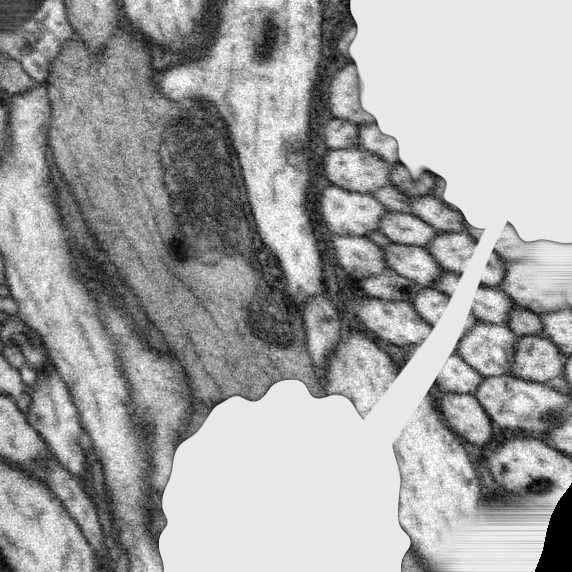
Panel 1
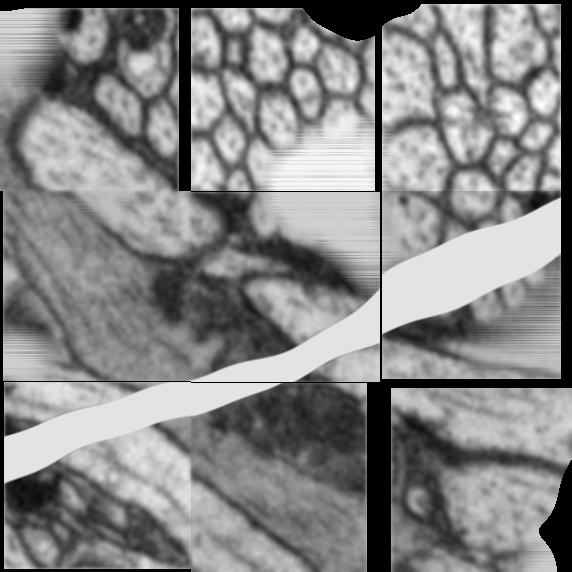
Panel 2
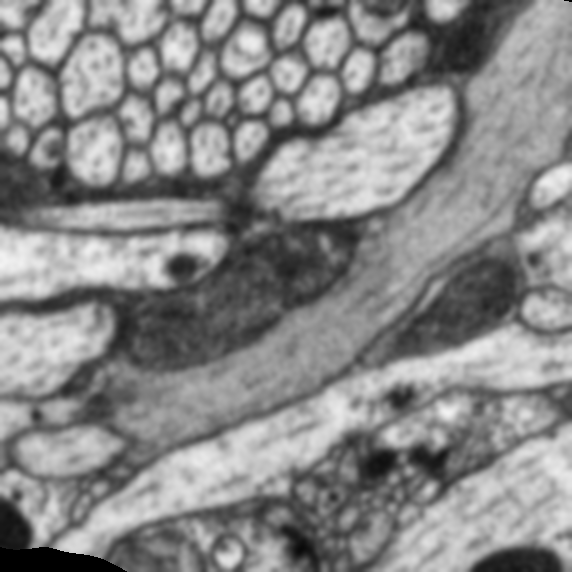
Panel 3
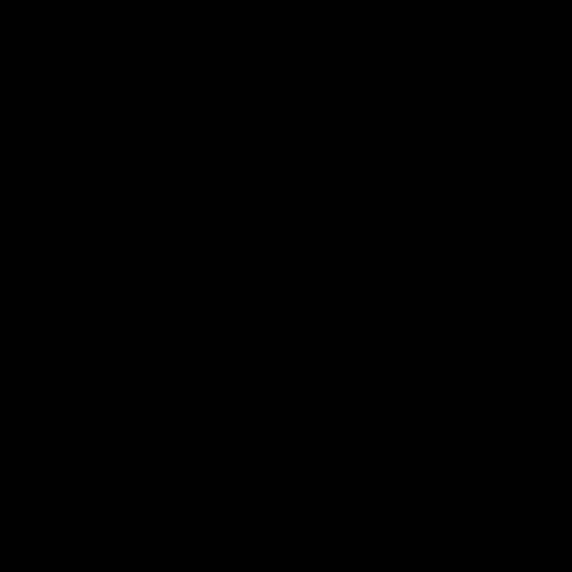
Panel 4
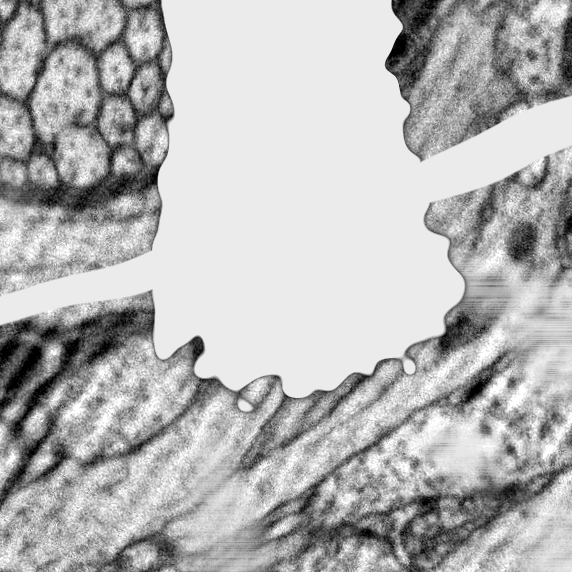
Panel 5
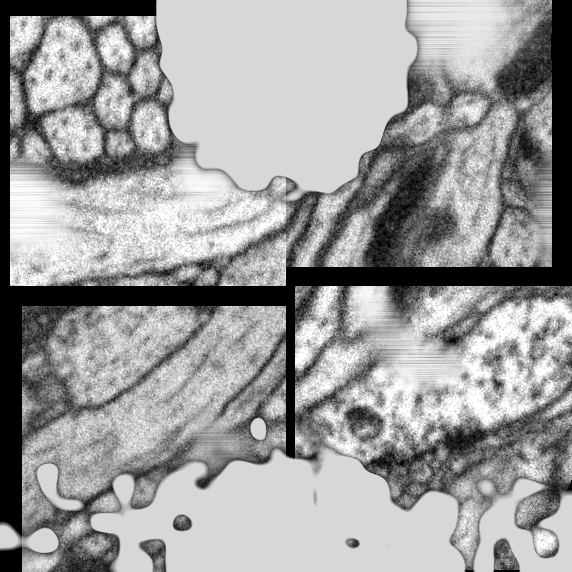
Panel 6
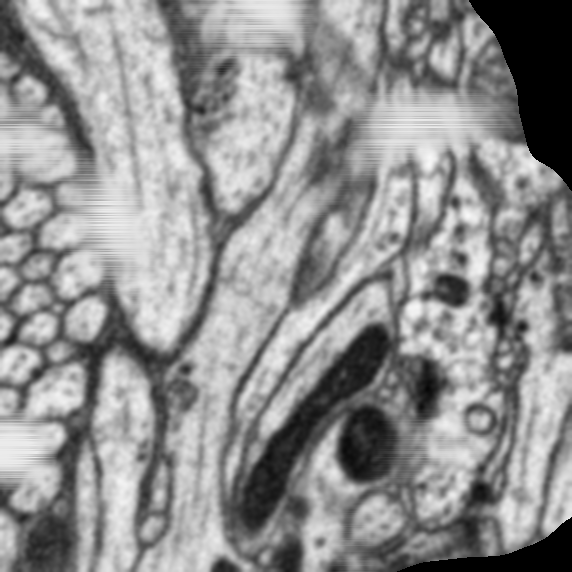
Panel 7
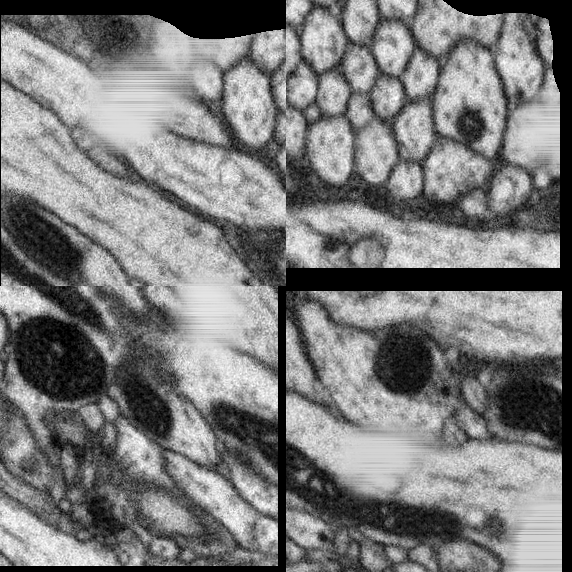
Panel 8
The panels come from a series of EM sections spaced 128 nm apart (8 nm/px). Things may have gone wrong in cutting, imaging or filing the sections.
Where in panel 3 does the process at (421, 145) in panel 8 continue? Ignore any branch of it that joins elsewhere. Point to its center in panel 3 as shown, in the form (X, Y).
(135, 113)

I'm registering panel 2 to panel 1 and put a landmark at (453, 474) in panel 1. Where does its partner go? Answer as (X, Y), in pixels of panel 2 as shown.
(65, 122)

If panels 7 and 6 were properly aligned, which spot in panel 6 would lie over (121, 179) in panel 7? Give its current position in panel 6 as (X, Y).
(127, 187)

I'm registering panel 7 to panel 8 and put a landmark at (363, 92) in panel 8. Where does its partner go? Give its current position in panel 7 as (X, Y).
(4, 276)

